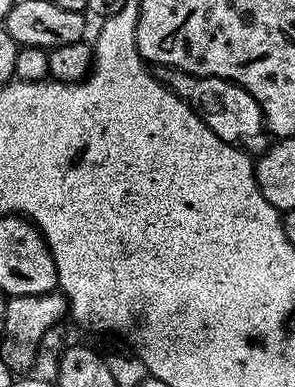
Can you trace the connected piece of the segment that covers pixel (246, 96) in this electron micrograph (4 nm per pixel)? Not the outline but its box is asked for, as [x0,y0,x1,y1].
[158,65,270,155]

